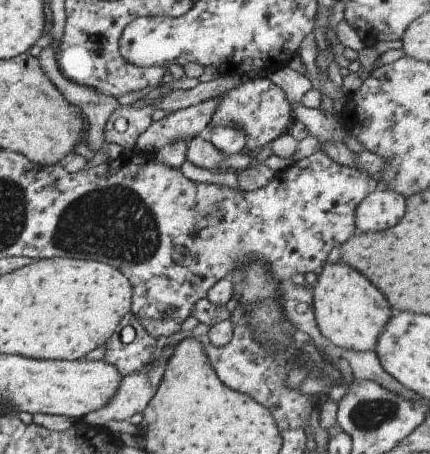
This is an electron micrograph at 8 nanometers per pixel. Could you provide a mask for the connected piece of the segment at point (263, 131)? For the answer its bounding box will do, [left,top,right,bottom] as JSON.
[208,78,294,153]

